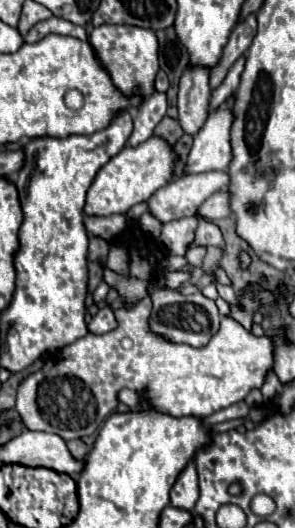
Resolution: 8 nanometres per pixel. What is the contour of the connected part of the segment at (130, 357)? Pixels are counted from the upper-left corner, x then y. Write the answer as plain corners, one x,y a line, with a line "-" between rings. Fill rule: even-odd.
143,298
139,306
133,310
119,308
117,310
117,322
119,326
107,334
87,334
79,340
75,340
71,346
65,346
63,350
55,352
45,366
29,374
19,390
17,390
17,412
21,414
25,426
29,430
41,430
41,432
53,432
59,434
65,440
73,438
85,438
93,436
95,430
101,426
101,422
117,408
117,392
121,388
131,388
139,394
143,394
153,408
167,412
171,416
209,416
221,408
227,408
231,404
243,402
245,396
253,388
261,388
267,380
267,376
273,372
275,364
275,342
271,336
253,336
247,332
239,322
233,318
223,316
219,332
209,340
207,346
195,348
189,344
175,344
167,342
165,338
159,338
147,330
147,318
151,314
151,300
-
83,384
89,388
95,404
83,404

